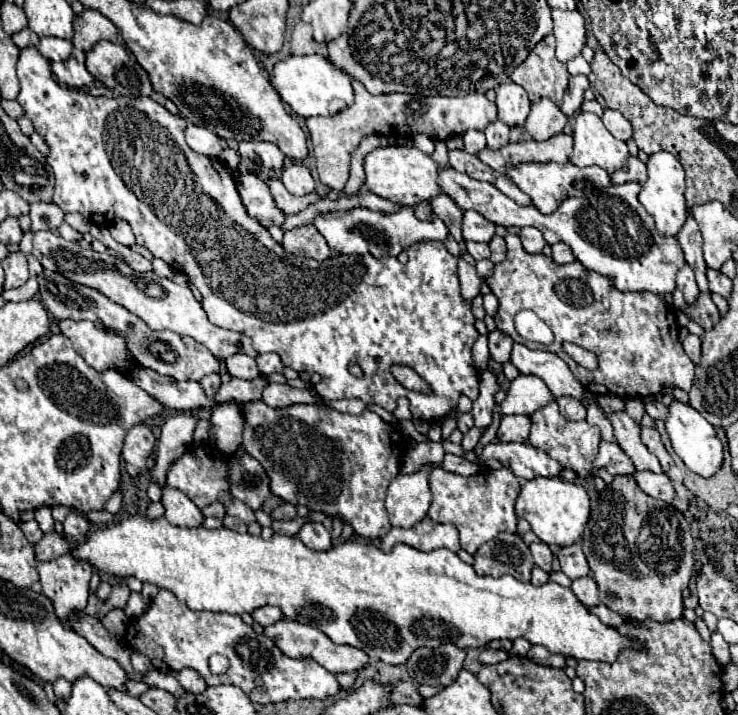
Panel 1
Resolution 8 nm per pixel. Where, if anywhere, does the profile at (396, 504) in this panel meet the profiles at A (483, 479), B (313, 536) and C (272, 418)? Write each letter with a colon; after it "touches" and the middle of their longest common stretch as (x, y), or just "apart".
A: touches (430, 490)
B: apart
C: touches (385, 499)

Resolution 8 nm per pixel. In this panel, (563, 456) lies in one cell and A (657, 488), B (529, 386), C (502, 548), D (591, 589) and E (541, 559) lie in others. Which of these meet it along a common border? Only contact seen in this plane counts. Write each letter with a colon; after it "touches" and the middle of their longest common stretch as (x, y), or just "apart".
A: apart
B: touches (541, 407)
C: apart
D: apart
E: apart

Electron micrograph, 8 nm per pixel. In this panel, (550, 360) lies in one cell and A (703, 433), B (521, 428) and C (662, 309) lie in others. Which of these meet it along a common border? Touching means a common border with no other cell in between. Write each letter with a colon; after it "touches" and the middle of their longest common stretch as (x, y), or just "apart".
A: apart
B: apart
C: touches (563, 360)

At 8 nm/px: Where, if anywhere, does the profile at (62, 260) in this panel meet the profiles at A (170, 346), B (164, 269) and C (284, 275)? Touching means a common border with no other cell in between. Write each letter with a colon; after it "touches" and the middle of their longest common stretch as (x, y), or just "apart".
A: touches (132, 312)
B: touches (159, 276)
C: touches (229, 329)

